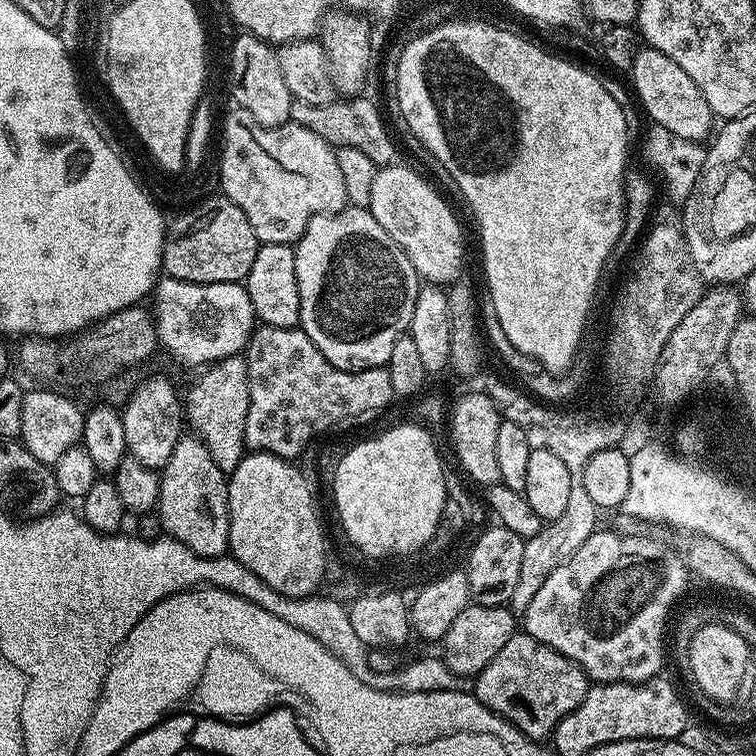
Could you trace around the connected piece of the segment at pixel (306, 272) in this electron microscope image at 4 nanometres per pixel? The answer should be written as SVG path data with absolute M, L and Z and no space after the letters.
M346 206L341 212L323 212L306 226L294 245L294 274L298 280L300 323L305 334L322 350L324 357L336 368L347 372L361 372L364 368L383 368L394 350L394 342L412 327L414 302L422 287L420 275L414 270L410 258L378 226L378 218L367 208Z

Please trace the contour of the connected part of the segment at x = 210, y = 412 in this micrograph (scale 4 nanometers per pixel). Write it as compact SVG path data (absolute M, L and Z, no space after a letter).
M243 355L231 356L209 364L199 373L200 377L188 388L188 397L183 397L186 424L214 460L214 466L226 474L233 472L246 455L244 435L246 414L250 410L250 382L248 361Z

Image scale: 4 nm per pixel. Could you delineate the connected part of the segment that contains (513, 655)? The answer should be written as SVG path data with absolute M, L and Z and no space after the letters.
M517 631L515 636L498 650L494 658L475 677L474 694L486 707L504 720L510 721L517 730L530 739L544 742L553 730L586 698L590 681L587 674L570 658L558 654L535 635Z

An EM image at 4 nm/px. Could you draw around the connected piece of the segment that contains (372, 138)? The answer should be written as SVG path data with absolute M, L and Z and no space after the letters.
M336 98L332 103L322 106L293 100L291 123L306 126L306 130L314 130L318 138L322 138L335 149L342 146L354 146L354 150L362 150L362 154L366 154L370 162L378 166L387 166L397 159L397 141L386 123L386 116L381 105L379 103L376 105L372 100L360 99L364 98Z

